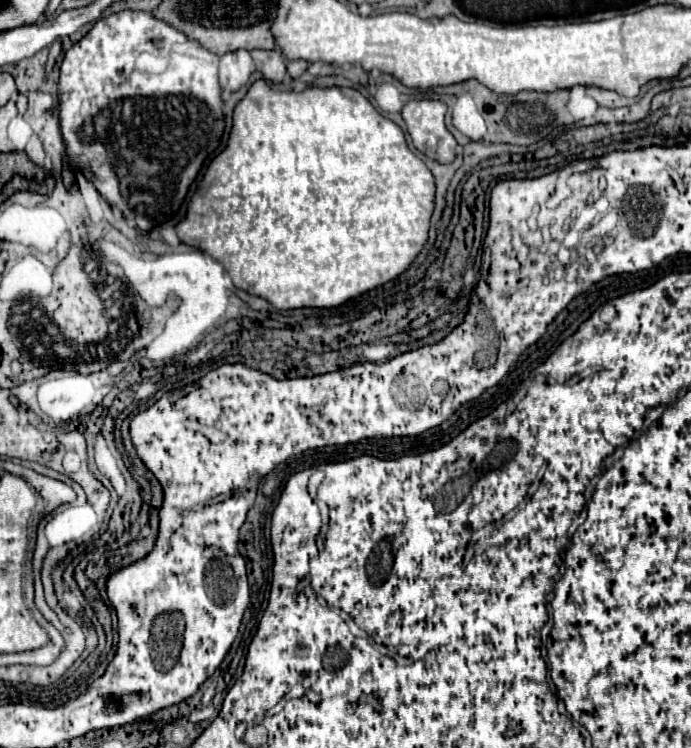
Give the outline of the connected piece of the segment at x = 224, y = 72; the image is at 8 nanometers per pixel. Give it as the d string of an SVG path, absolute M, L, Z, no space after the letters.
M234 51L220 57L220 85L228 91L238 91L244 87L254 73L254 63L250 53Z

